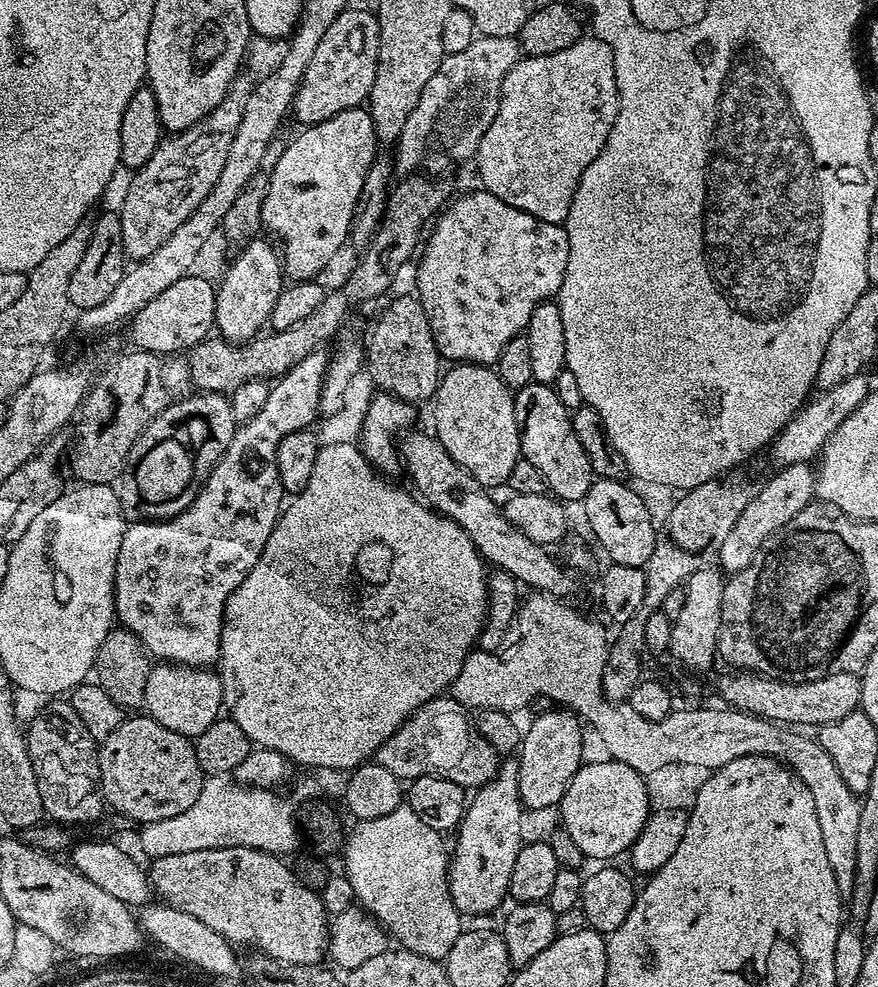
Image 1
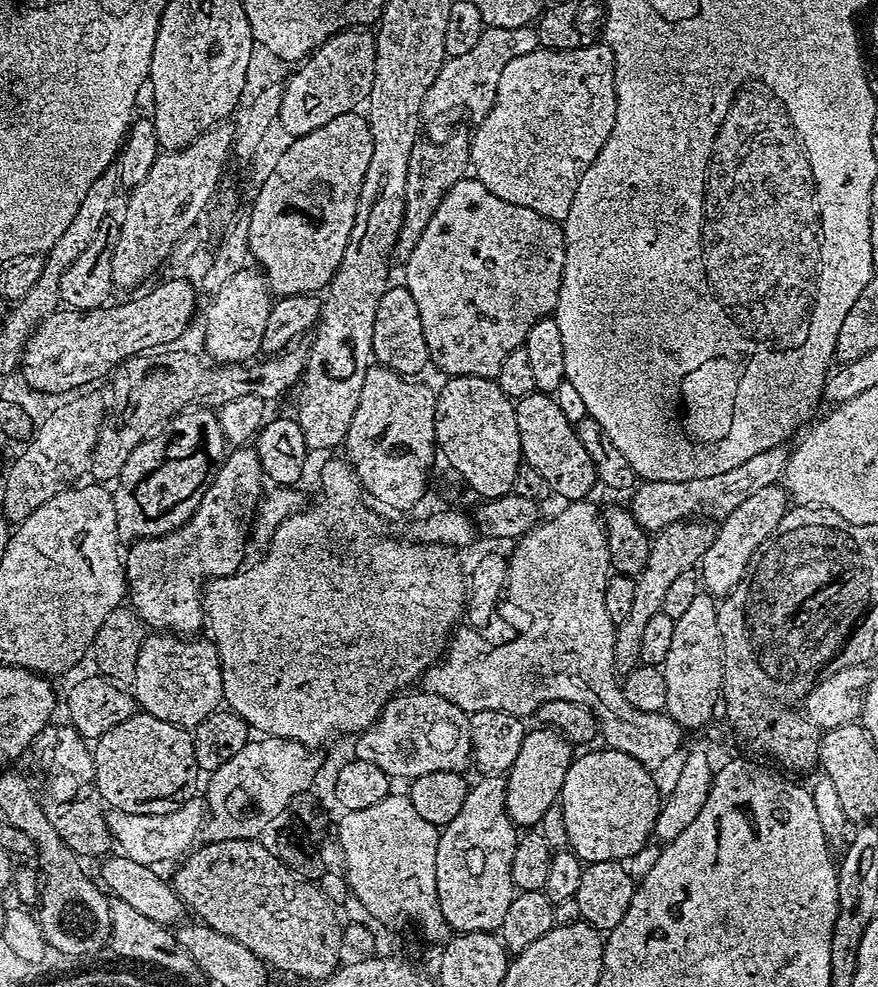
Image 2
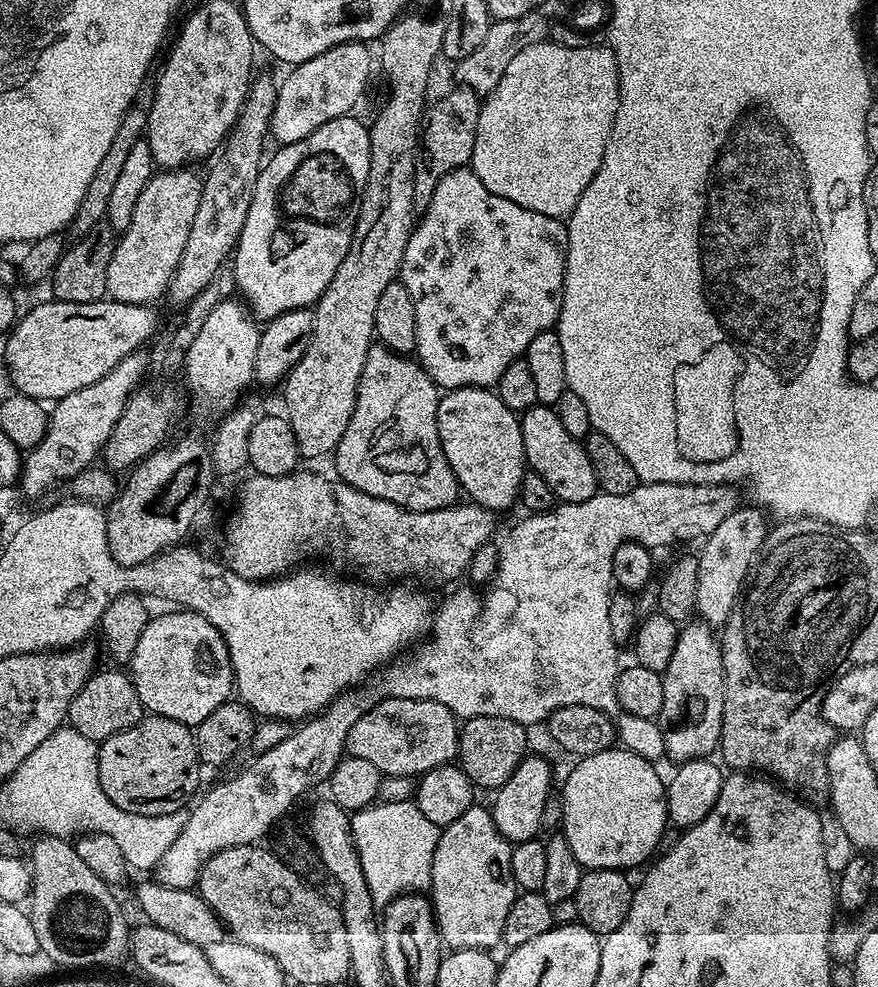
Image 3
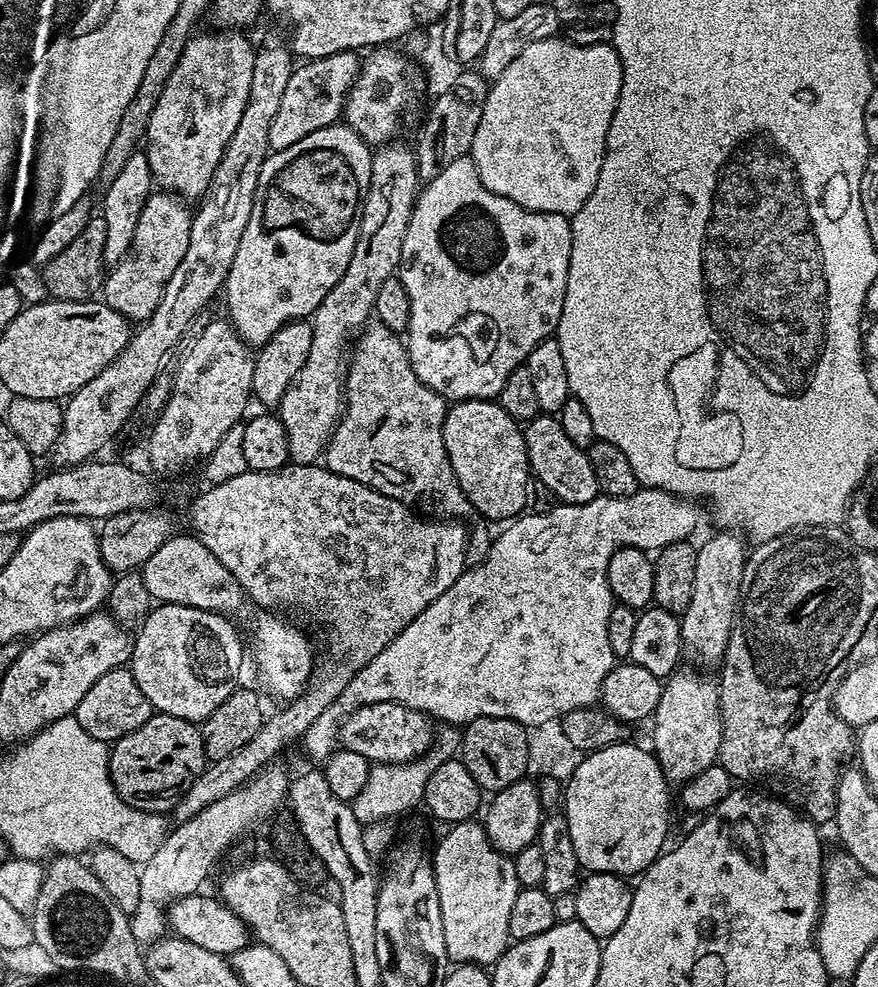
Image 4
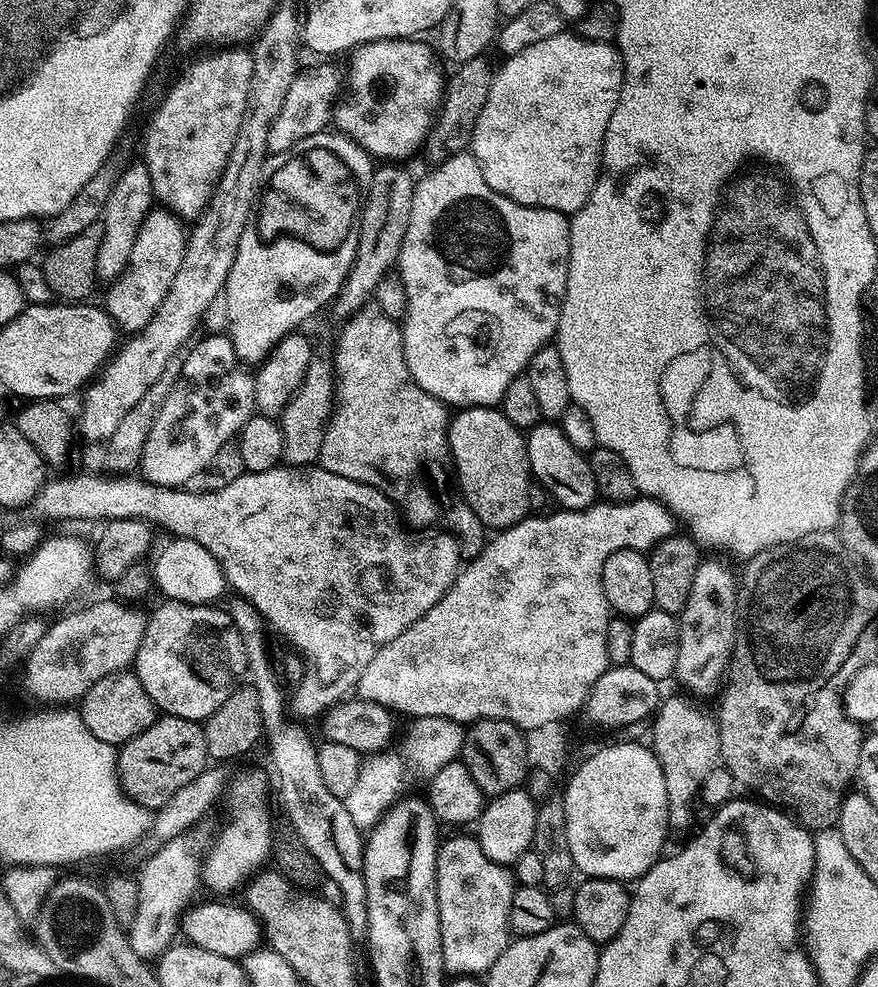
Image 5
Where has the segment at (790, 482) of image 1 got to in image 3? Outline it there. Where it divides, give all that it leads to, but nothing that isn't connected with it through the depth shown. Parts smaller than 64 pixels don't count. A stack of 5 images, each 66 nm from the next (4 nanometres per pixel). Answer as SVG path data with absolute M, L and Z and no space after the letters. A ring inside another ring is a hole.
M741 506L734 514L703 541L704 549L698 552L698 590L695 615L705 624L722 626L740 601L752 565L760 555L760 547L768 539L769 517L759 506ZM765 516L765 517L764 517ZM768 519L768 520L767 520ZM700 615L700 616L699 616Z

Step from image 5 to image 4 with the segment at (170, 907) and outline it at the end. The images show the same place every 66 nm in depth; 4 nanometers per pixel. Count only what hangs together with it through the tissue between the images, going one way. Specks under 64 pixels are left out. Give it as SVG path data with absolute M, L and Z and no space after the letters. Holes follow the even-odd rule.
M271 767L263 768L257 776L218 798L218 802L210 802L197 816L179 821L165 836L162 846L154 850L154 858L140 868L140 897L130 919L134 938L141 946L151 946L157 940L165 939L169 931L168 905L174 900L197 895L203 889L200 887L208 871L226 848L259 820L275 817L288 795L290 776L289 773L272 771Z

